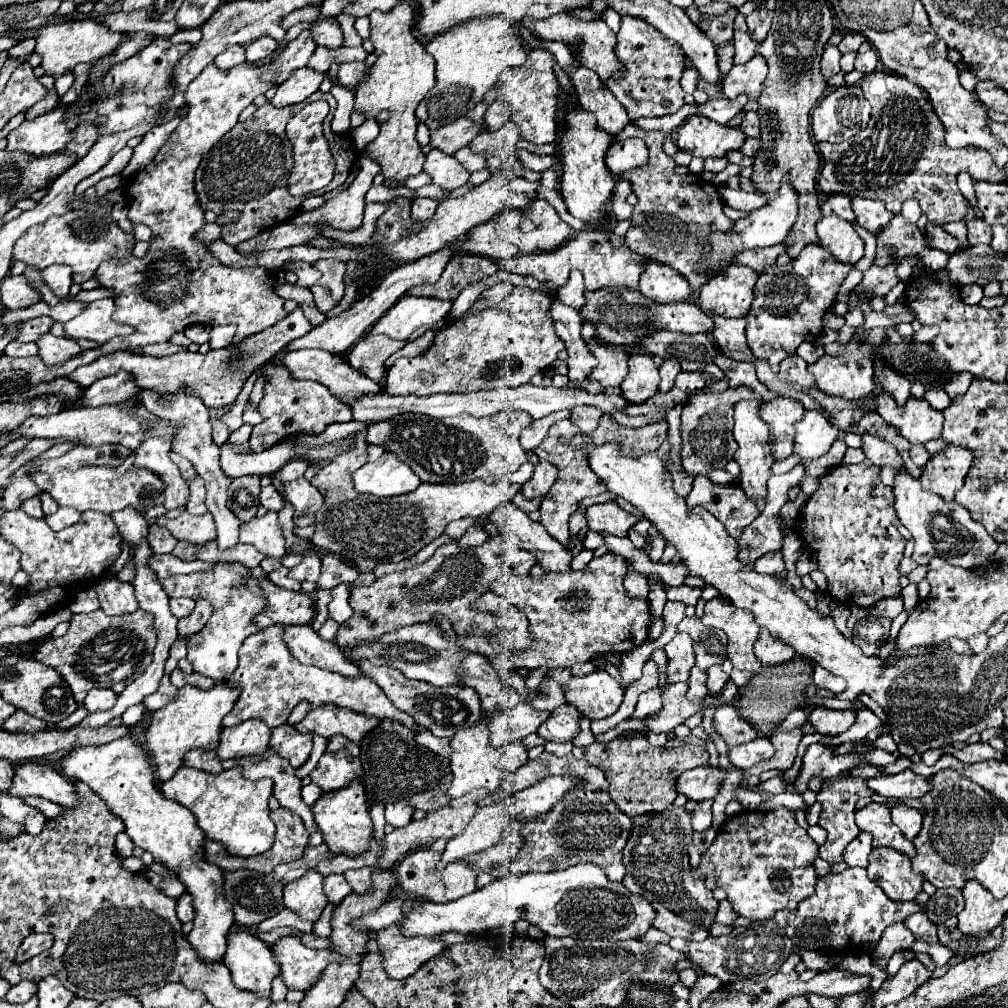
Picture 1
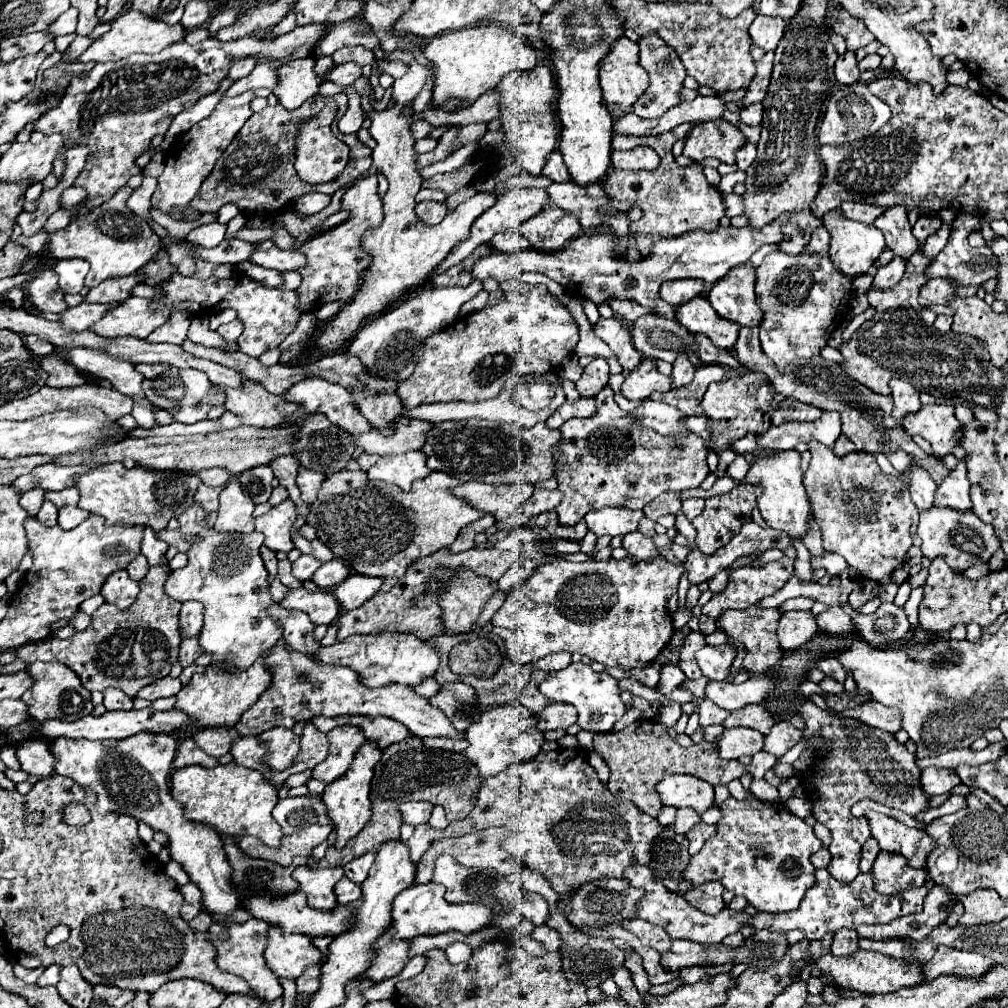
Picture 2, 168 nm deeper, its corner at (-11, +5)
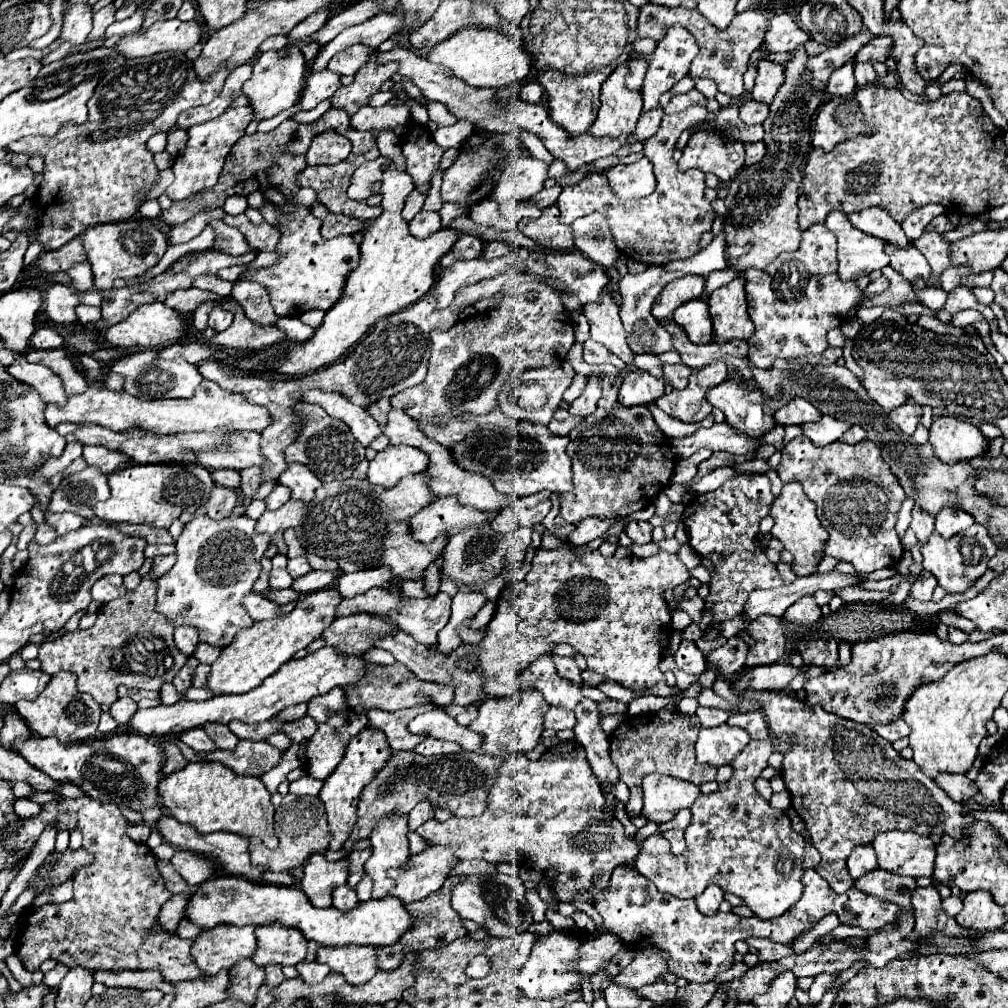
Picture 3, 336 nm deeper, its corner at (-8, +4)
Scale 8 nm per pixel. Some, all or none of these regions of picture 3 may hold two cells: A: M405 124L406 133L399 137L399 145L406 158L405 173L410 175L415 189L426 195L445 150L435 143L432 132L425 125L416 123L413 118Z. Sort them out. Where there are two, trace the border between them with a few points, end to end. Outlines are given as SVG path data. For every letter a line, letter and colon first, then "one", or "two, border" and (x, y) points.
A: one

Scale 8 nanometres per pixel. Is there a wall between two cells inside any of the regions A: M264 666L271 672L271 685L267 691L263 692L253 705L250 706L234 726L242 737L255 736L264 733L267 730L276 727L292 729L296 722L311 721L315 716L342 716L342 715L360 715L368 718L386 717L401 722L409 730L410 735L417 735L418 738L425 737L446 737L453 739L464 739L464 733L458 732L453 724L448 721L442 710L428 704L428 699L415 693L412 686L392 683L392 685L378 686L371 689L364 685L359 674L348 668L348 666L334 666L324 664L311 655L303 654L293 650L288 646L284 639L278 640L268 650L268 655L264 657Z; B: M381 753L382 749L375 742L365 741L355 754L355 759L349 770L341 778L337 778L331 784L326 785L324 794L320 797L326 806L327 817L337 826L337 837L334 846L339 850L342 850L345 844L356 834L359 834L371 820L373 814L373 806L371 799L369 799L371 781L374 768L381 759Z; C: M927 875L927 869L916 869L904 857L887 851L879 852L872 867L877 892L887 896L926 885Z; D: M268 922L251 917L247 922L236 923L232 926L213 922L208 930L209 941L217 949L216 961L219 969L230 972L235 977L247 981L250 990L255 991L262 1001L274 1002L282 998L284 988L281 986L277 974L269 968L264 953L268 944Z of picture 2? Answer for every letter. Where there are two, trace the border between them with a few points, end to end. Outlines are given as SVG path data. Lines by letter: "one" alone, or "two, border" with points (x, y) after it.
A: one
B: one
C: one
D: one

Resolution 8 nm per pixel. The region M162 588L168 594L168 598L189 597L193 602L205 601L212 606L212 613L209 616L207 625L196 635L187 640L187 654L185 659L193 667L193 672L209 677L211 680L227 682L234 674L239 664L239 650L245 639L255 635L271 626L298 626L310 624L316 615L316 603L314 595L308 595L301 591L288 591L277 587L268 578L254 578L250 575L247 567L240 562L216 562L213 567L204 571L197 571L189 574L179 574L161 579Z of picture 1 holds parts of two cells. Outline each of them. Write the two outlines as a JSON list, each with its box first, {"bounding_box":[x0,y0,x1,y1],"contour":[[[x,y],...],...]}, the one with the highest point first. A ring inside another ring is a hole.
[{"bounding_box":[161,561,268,682],"contour":[[[219,561],[204,571],[161,579],[161,584],[168,598],[189,597],[193,602],[205,601],[212,606],[207,625],[187,640],[185,659],[192,665],[193,672],[211,680],[227,682],[238,667],[239,650],[245,639],[261,631],[255,625],[255,618],[267,611],[268,600],[263,595],[259,579],[250,575],[240,562]]]},{"bounding_box":[255,578,316,630],"contour":[[[260,578],[259,582],[268,600],[267,611],[255,618],[255,625],[260,630],[279,625],[308,625],[313,621],[316,615],[314,595],[277,587],[268,578]]]}]

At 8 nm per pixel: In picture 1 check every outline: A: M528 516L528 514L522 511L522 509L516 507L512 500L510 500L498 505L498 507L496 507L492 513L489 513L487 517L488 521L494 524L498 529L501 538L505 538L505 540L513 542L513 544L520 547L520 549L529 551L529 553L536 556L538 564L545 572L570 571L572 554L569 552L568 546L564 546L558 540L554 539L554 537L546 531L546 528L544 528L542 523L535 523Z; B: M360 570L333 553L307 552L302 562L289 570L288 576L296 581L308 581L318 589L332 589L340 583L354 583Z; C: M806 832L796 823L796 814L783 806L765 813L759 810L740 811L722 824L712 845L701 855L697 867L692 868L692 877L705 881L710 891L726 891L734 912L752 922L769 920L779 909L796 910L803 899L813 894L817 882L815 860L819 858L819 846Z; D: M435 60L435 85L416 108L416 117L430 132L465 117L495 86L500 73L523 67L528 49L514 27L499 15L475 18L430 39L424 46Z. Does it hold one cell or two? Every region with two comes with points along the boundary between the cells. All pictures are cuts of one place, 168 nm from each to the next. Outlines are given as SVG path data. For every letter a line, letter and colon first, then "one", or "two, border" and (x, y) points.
A: one
B: two, border (321, 553), (320, 572), (316, 583)
C: one
D: one

